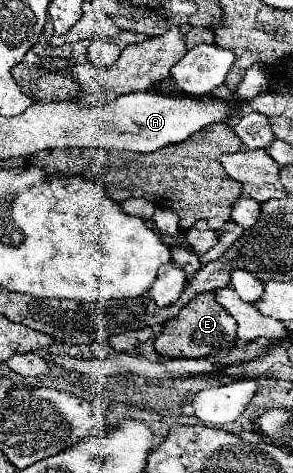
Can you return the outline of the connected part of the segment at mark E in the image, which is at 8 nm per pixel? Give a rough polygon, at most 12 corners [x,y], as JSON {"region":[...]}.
{"region":[[197,294],[163,326],[155,350],[203,358],[231,350],[235,318]]}

